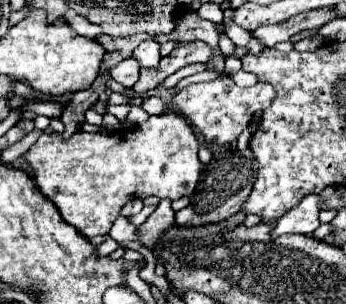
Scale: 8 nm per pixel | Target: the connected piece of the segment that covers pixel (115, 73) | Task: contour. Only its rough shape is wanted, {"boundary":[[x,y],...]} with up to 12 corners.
{"boundary":[[127,57],[111,77],[131,89],[139,79],[139,63]]}

